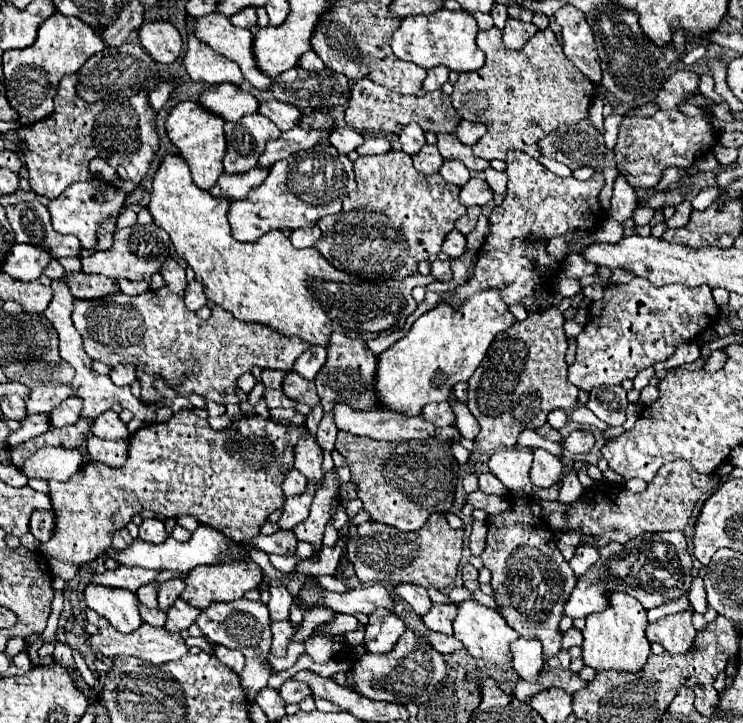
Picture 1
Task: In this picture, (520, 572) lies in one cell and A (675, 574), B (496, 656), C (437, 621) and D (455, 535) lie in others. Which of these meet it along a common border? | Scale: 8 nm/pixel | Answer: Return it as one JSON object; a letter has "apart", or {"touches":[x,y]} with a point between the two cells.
{"A":{"touches":[568,597]},"B":{"touches":[508,624]},"C":"apart","D":"apart"}

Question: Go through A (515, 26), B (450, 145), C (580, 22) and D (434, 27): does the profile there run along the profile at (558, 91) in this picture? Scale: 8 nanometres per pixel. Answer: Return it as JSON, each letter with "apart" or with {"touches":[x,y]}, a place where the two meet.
{"A":{"touches":[515,49]},"B":{"touches":[478,156]},"C":{"touches":[575,66]},"D":{"touches":[482,52]}}

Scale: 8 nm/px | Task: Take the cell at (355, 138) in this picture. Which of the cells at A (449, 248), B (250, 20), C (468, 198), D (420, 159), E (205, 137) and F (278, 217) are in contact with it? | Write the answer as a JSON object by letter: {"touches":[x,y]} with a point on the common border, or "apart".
{"A":"apart","B":"apart","C":"apart","D":"apart","E":"apart","F":{"touches":[336,149]}}

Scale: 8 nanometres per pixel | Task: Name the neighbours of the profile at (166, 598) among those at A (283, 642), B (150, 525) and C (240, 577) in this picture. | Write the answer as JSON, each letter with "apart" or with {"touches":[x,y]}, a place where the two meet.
{"A":"apart","B":"apart","C":{"touches":[184,587]}}

